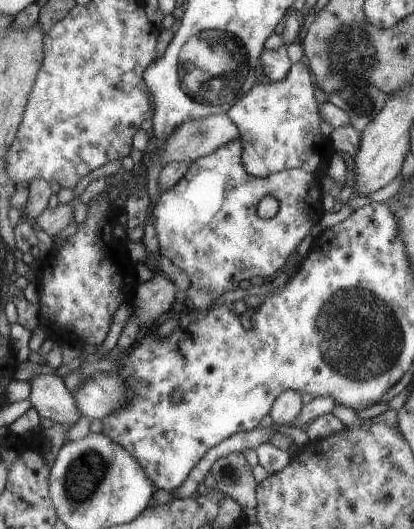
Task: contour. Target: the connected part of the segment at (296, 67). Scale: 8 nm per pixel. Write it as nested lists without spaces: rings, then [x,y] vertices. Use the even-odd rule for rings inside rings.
[[[303,59],[291,64],[286,77],[269,84],[255,84],[254,89],[248,94],[243,94],[239,102],[235,102],[230,110],[227,110],[227,117],[237,128],[242,142],[242,166],[247,174],[254,177],[267,177],[279,170],[299,168],[307,174],[320,176],[321,172],[325,174],[329,158],[336,152],[334,144],[331,143],[329,136],[320,134],[319,116],[317,116],[317,104],[313,98],[313,86],[311,86],[311,74],[307,66],[303,64]]]

